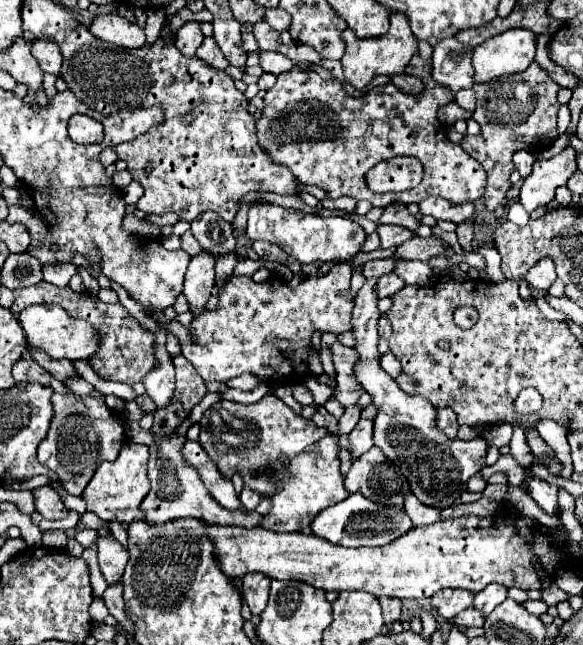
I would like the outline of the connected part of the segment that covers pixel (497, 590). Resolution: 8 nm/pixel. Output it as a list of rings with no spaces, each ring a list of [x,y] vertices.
[[[489,584],[481,592],[475,594],[475,608],[483,616],[489,616],[505,598],[507,598],[507,588],[505,586],[501,586],[501,584]]]

